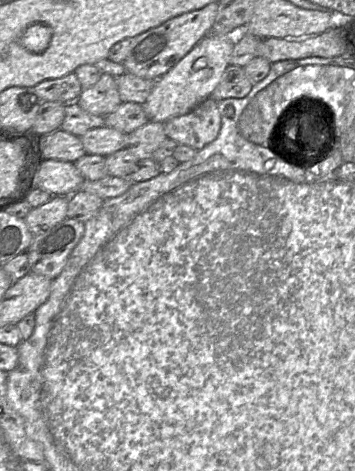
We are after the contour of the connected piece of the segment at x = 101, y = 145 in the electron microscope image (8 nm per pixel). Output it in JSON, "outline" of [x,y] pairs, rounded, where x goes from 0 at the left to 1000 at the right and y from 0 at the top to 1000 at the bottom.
{"outline":[[[270,270],[225,289],[242,327],[301,333],[352,312],[355,285],[301,270]]]}

